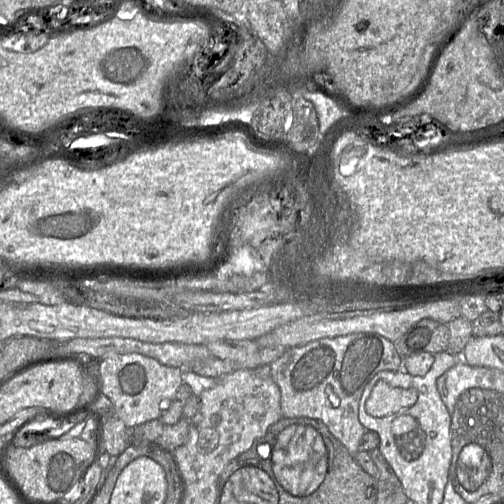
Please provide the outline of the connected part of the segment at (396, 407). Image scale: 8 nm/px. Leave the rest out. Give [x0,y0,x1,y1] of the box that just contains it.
[365,381,416,417]

